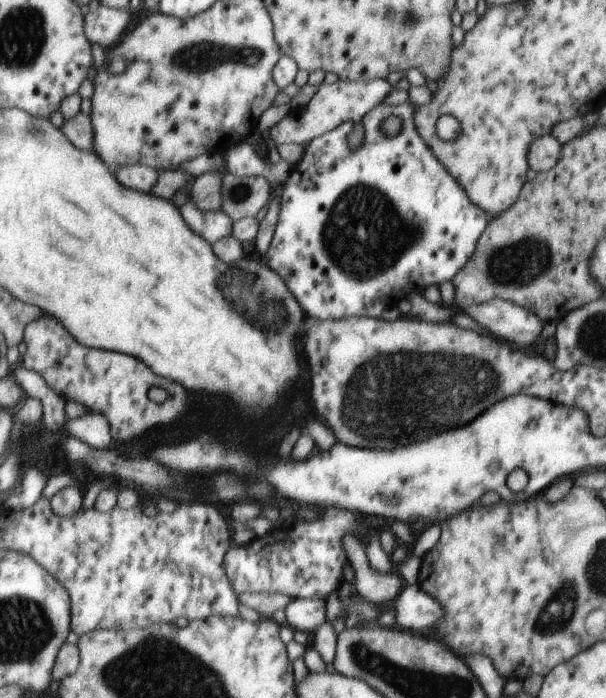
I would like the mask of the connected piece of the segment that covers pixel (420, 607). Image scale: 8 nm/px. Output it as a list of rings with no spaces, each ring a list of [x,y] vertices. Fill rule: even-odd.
[[[417,584],[406,585],[400,594],[394,600],[394,610],[396,610],[396,622],[397,627],[408,628],[408,630],[414,630],[414,632],[420,632],[424,626],[430,626],[432,622],[436,622],[442,614],[442,608],[440,608],[440,602],[436,598],[432,598],[430,594],[426,594]]]

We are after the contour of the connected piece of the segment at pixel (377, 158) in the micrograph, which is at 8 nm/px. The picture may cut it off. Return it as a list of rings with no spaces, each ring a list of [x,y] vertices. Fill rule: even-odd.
[[[409,101],[397,106],[381,103],[362,118],[362,124],[364,125],[364,130],[366,130],[366,139],[362,148],[356,151],[349,149],[347,136],[353,128],[353,122],[345,121],[335,130],[320,137],[315,137],[305,149],[302,161],[292,168],[289,180],[283,186],[280,223],[267,257],[271,268],[274,268],[280,274],[280,277],[288,284],[291,292],[300,300],[303,308],[308,310],[308,316],[312,314],[318,320],[334,321],[348,319],[349,317],[379,318],[386,308],[394,308],[403,300],[404,296],[412,293],[413,290],[424,291],[432,285],[439,286],[445,281],[452,282],[454,277],[467,265],[468,260],[478,250],[482,231],[488,228],[490,218],[484,209],[479,208],[469,200],[466,192],[451,176],[450,170],[434,156],[434,150],[420,137],[418,130],[415,128],[414,113],[415,108]],[[391,117],[399,119],[401,123],[399,133],[392,137],[383,132],[384,122]]]

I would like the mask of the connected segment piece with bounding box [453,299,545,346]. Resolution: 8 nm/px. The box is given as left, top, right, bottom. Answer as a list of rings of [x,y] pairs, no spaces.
[[[493,299],[482,305],[471,305],[469,308],[470,314],[468,314],[468,309],[460,312],[459,309],[453,307],[454,311],[472,316],[478,324],[484,324],[490,332],[496,332],[496,336],[504,336],[504,340],[514,340],[514,344],[520,344],[520,346],[532,346],[532,344],[536,344],[536,340],[540,338],[540,334],[542,334],[542,330],[545,328],[545,322],[540,316],[528,312],[526,307],[522,308],[522,306],[511,301],[506,302],[503,299]]]

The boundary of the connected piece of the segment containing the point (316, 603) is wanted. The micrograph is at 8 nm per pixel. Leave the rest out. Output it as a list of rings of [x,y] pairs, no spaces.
[[[320,598],[292,599],[285,610],[288,626],[294,631],[316,632],[326,622],[326,601]]]

